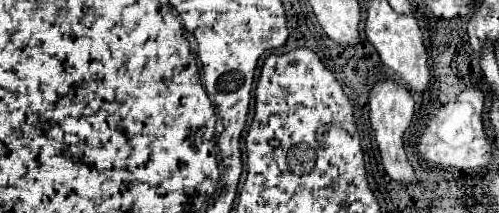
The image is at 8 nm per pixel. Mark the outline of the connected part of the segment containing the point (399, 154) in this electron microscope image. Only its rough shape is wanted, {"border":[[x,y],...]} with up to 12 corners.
{"border":[[394,80],[370,90],[370,124],[388,176],[418,178],[404,150],[414,116],[410,92]]}

